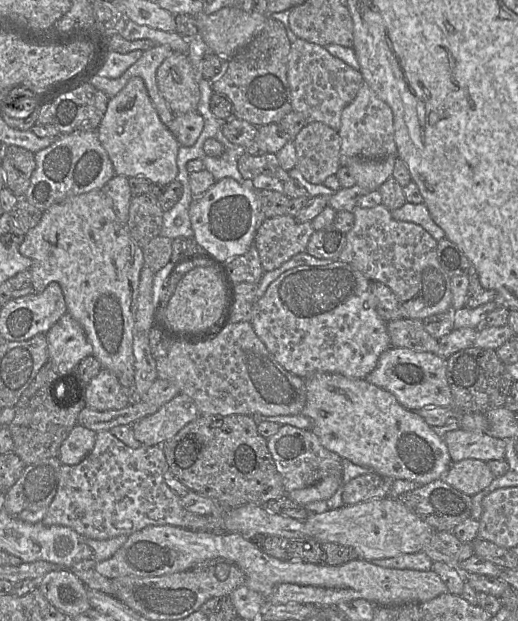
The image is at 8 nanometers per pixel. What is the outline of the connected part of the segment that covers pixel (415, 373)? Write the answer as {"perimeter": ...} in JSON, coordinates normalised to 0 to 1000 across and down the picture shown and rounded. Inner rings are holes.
{"perimeter":[[[757,559],[734,572],[728,589],[703,610],[757,633],[792,662],[820,655],[873,655],[861,593],[863,581],[838,568]]]}

